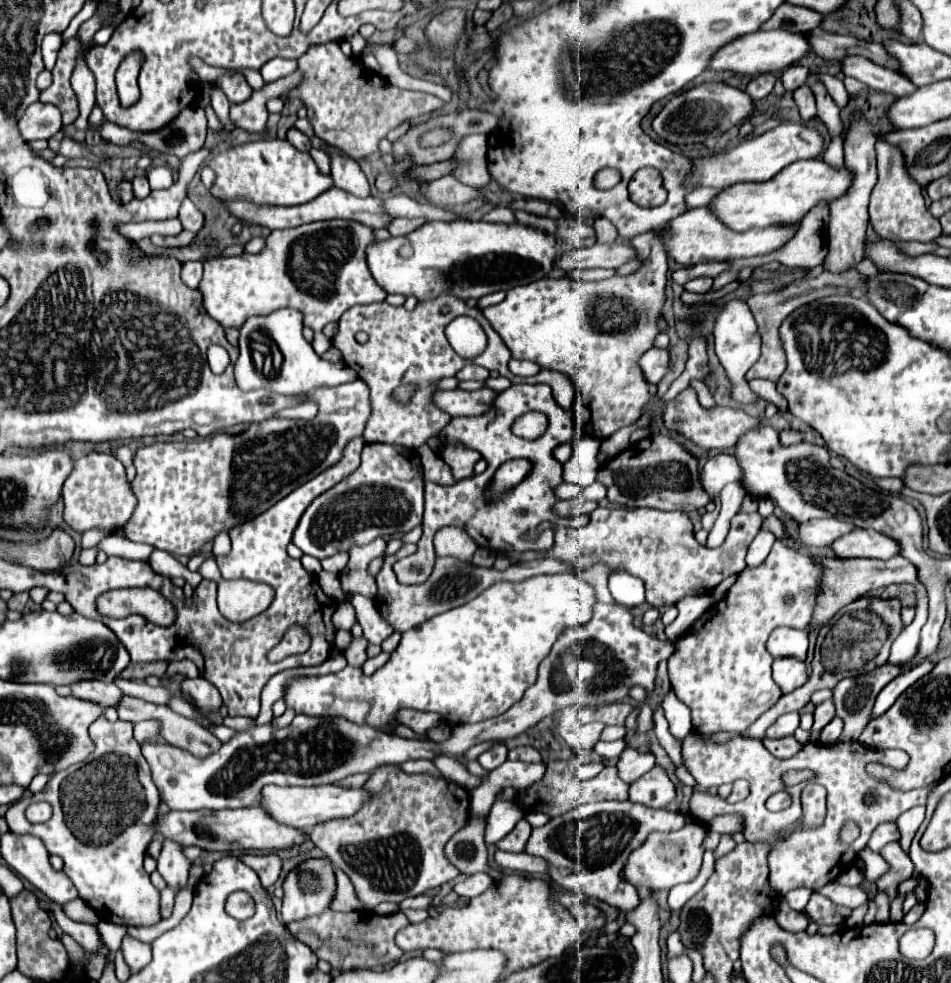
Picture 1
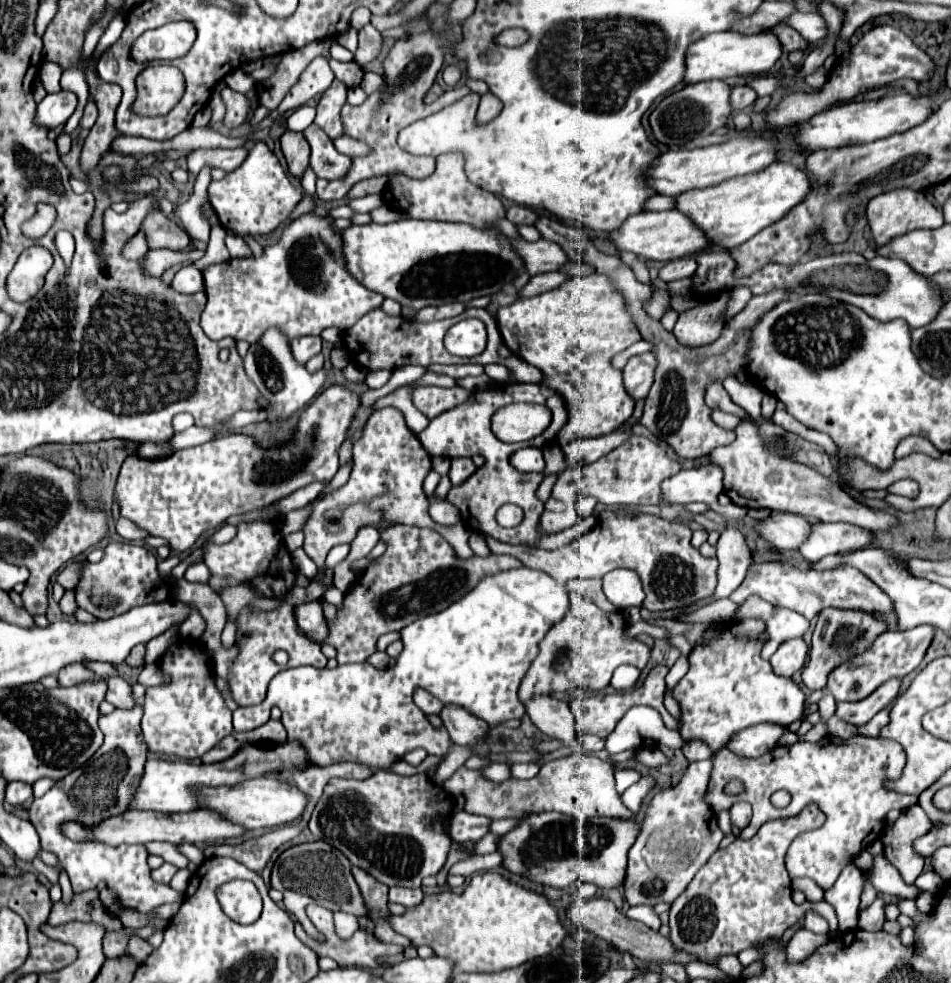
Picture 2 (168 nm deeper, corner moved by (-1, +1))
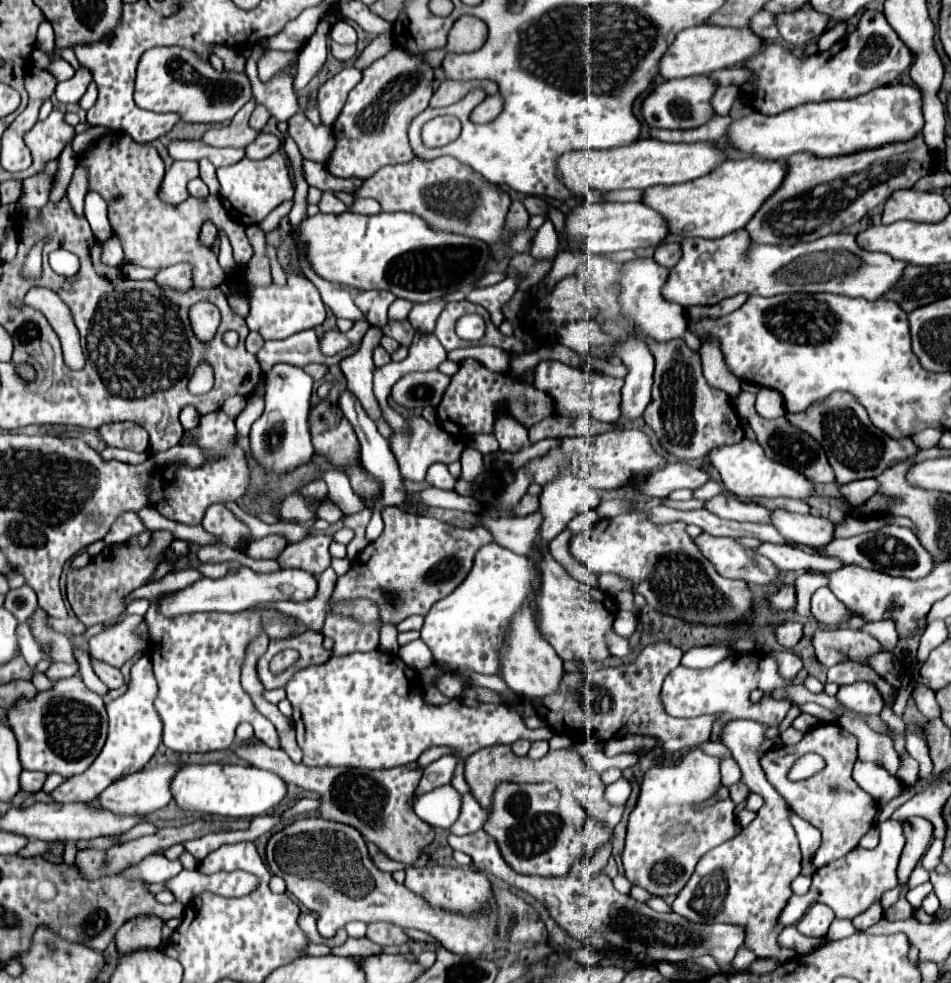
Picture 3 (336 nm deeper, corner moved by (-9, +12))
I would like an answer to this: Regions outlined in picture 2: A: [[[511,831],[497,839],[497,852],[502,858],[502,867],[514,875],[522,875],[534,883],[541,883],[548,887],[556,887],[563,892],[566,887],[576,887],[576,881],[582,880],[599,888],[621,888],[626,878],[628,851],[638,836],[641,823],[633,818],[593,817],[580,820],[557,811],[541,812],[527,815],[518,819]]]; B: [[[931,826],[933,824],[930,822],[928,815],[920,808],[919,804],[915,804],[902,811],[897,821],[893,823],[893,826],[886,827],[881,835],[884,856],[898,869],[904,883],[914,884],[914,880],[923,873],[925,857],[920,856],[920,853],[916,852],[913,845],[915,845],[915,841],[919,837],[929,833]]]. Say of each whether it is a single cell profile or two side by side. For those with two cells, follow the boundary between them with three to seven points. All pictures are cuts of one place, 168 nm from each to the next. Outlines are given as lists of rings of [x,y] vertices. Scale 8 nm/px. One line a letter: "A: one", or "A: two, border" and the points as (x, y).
A: one
B: one

